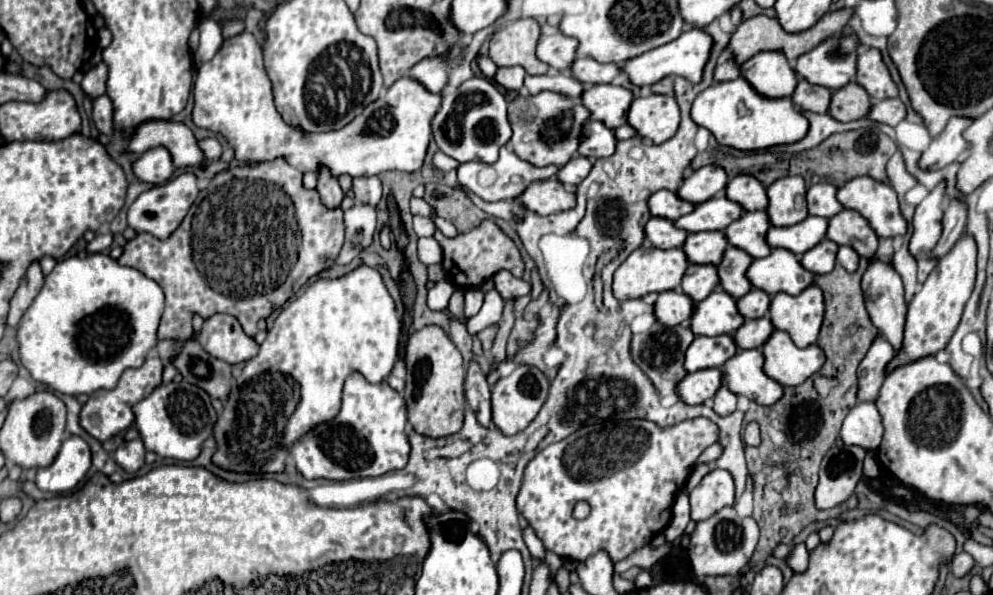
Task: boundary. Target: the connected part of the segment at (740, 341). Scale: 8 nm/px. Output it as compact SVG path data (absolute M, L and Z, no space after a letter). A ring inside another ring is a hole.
M764 315L760 319L746 319L732 337L738 349L756 349L770 337L772 331L774 327L770 323L770 317Z

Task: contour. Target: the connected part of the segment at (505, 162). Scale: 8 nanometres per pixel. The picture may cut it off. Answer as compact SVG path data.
M506 145L500 151L500 157L494 165L486 165L486 163L478 163L478 161L470 161L470 163L462 163L458 167L458 183L476 193L478 197L482 197L484 201L502 201L502 199L516 199L532 181L540 181L540 179L550 179L554 177L558 171L558 167L550 165L550 167L534 167L532 163L526 163L522 159L518 159L514 155L514 151Z

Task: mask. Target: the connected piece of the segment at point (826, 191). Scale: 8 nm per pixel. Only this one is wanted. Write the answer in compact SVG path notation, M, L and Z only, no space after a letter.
M816 183L808 187L806 201L808 201L808 215L818 215L826 219L834 217L844 209L836 199L836 187L830 183Z

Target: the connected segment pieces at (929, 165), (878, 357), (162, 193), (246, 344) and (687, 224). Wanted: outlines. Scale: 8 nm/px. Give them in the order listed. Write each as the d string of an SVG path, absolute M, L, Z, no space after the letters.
M952 117L946 125L946 129L930 143L930 147L920 155L920 169L924 171L936 171L942 169L954 161L960 159L962 153L966 153L968 143L962 137L962 131L972 123L972 119Z
M882 335L874 339L866 357L858 365L858 399L874 401L878 397L878 389L884 381L884 367L894 357L894 349Z
M186 171L172 181L166 181L162 185L156 185L156 187L144 191L128 209L128 225L134 231L146 231L146 233L152 233L158 239L166 239L182 223L182 219L186 217L196 195L198 195L196 175Z
M222 313L204 321L202 333L196 337L196 341L202 343L210 355L232 365L248 361L258 353L258 345L242 331L238 319Z
M714 195L712 199L698 203L692 213L676 219L674 225L688 233L724 231L740 215L742 215L742 207L738 203L726 199L724 195Z

